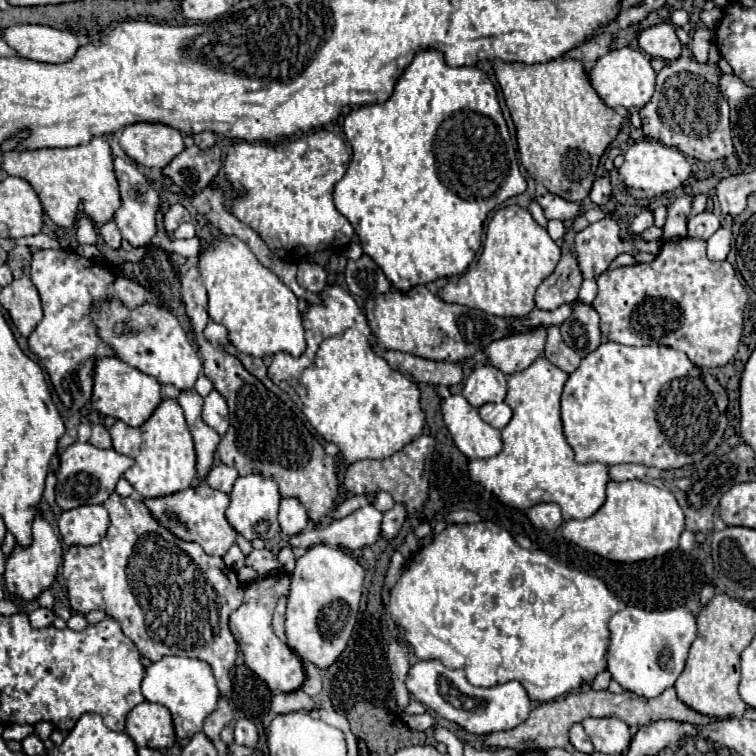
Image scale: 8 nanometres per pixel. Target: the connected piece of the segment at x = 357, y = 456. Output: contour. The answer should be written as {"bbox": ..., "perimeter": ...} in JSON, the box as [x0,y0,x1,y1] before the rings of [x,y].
{"bbox":[268,286,424,464],"perimeter":[[[326,286],[320,292],[320,298],[324,304],[310,304],[302,316],[308,348],[300,358],[292,358],[286,352],[274,354],[272,364],[268,366],[268,378],[298,404],[306,420],[326,442],[334,442],[340,448],[344,462],[354,464],[366,458],[384,460],[422,434],[424,412],[420,408],[420,390],[410,378],[392,370],[384,358],[374,354],[372,344],[376,344],[376,338],[368,328],[364,312],[348,294],[348,290],[340,286]]]}

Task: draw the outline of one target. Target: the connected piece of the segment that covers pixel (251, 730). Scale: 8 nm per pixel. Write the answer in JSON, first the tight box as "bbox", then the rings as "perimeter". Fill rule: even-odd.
{"bbox":[234,718,258,748],"perimeter":[[[240,718],[236,722],[234,736],[236,736],[236,744],[240,744],[240,746],[256,748],[256,744],[258,744],[258,730],[256,730],[254,722],[250,722],[248,718]]]}

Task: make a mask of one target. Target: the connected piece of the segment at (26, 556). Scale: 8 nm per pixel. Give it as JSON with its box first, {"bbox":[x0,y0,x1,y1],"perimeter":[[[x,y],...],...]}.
{"bbox":[4,514,62,602],"perimeter":[[[38,514],[36,520],[34,520],[34,528],[32,528],[32,544],[28,548],[16,546],[16,550],[10,554],[10,558],[6,562],[6,572],[4,572],[6,590],[10,594],[26,600],[26,602],[38,600],[38,596],[44,590],[52,588],[60,564],[62,564],[62,546],[60,546],[60,540],[54,534],[54,530],[50,528],[50,524],[42,518],[42,514]]]}

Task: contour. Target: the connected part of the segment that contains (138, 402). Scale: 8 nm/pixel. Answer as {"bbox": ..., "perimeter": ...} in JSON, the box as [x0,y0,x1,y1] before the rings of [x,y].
{"bbox":[90,356,162,426],"perimeter":[[[106,356],[106,358],[96,360],[90,404],[100,414],[122,420],[128,426],[140,426],[150,418],[150,414],[156,410],[160,402],[162,402],[162,396],[160,396],[160,384],[156,378],[142,374],[140,370],[128,366],[116,356]]]}

